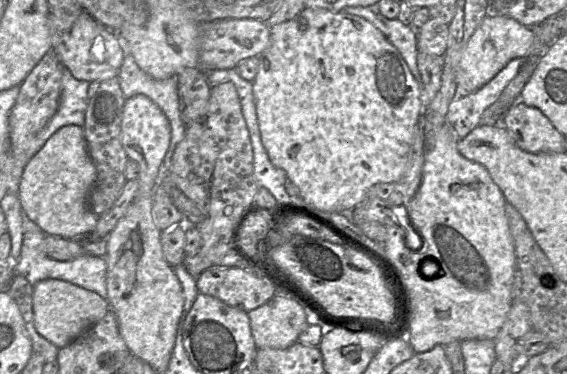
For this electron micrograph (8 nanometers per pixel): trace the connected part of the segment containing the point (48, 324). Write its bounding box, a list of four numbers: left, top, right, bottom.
[32,279,109,349]

